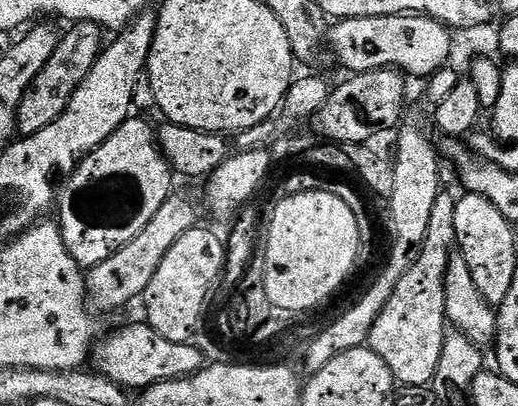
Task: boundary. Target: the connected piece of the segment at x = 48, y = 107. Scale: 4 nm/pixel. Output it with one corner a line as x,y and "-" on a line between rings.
75,21
69,28
67,33
63,32
59,36
56,51
52,51
52,59
44,63
44,71
36,75
28,91
24,91
24,99
20,99
17,132
22,137
31,137
36,135
36,131
44,131
48,123
56,123
56,119
64,115
72,95
76,95
76,87
88,79
88,71
92,71
94,61
104,48
104,30
101,25
91,21

